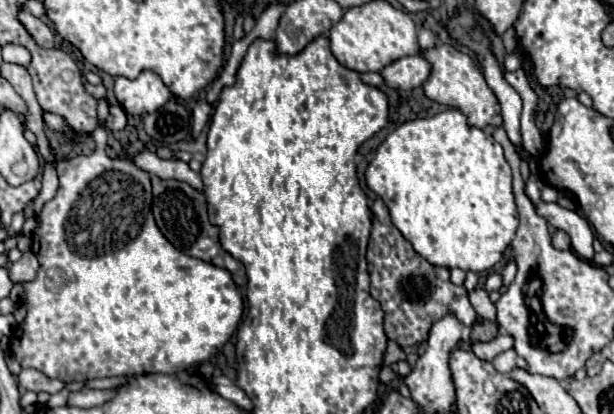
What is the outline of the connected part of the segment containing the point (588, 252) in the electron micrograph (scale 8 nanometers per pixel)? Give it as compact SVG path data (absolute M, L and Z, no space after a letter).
M528 177L524 191L530 197L536 213L540 217L544 217L552 227L566 231L570 235L570 239L572 239L574 251L580 257L592 261L592 257L594 257L594 249L592 249L594 233L592 233L590 225L576 211L564 209L558 203L546 203L546 201L542 201L540 189L542 189L542 181L538 177Z

